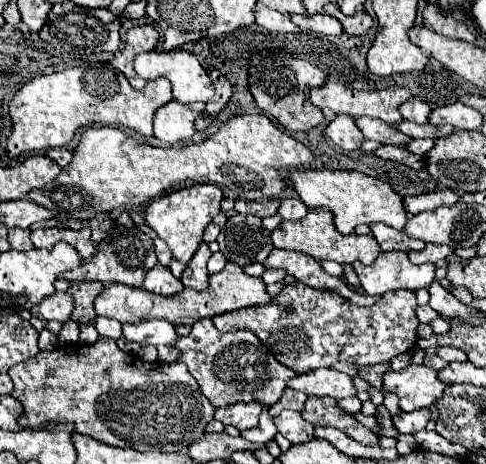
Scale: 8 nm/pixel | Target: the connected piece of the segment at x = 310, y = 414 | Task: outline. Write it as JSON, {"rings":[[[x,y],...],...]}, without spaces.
{"rings":[[[308,397],[302,417],[312,425],[336,427],[364,445],[378,445],[378,437],[368,427],[360,425],[352,415],[344,413],[330,397]]]}

